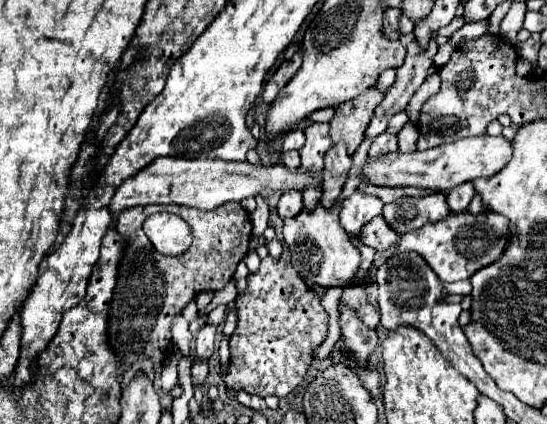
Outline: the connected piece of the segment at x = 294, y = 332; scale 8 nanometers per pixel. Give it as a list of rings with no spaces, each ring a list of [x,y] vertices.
[[[284,250],[280,258],[266,256],[256,274],[248,276],[248,286],[236,298],[238,324],[230,336],[230,368],[224,376],[226,388],[234,392],[248,392],[260,398],[288,396],[304,378],[312,356],[310,352],[322,344],[328,330],[328,314],[320,304],[320,296],[302,280],[302,276],[290,266],[290,252]]]

